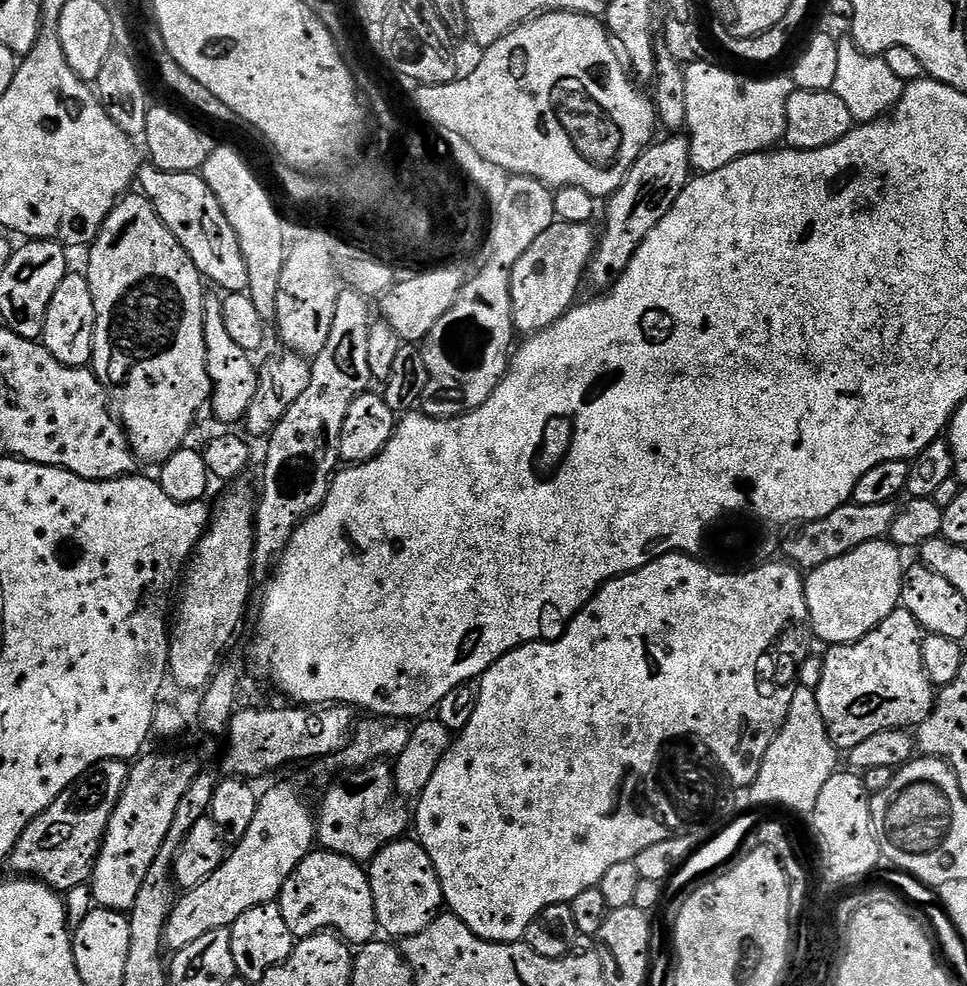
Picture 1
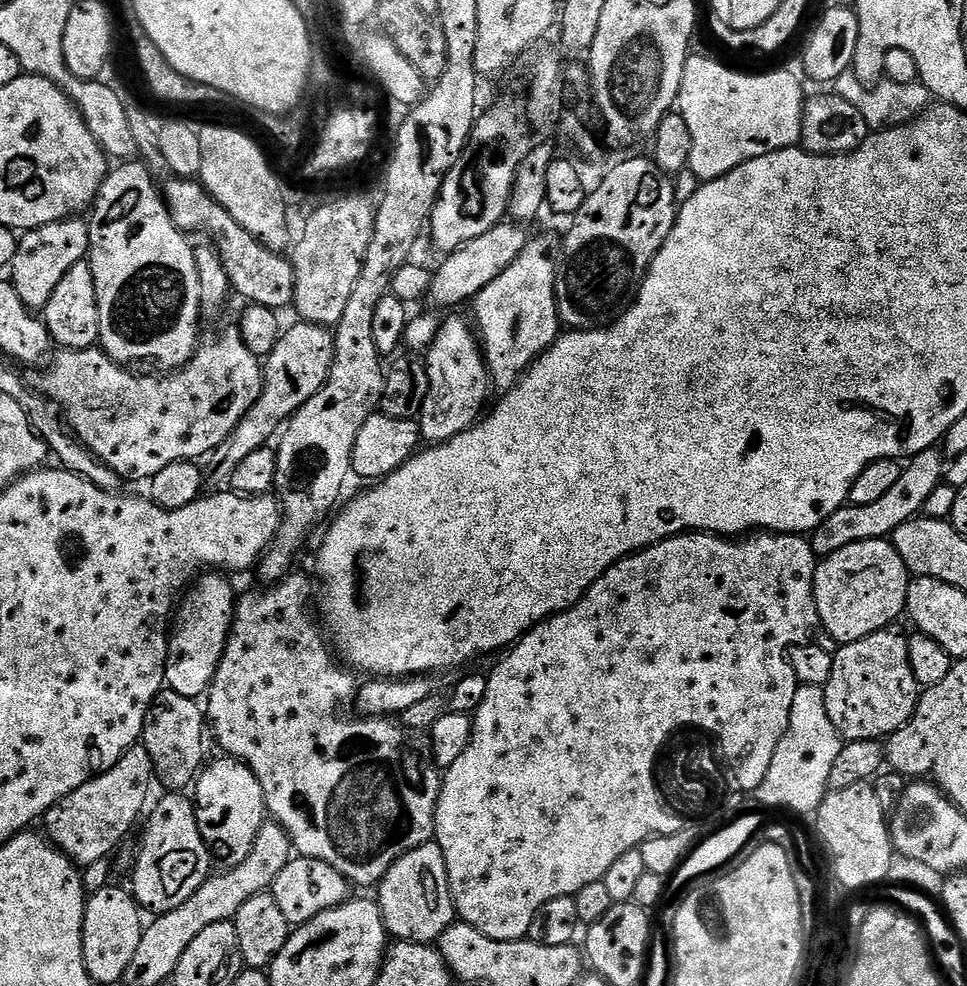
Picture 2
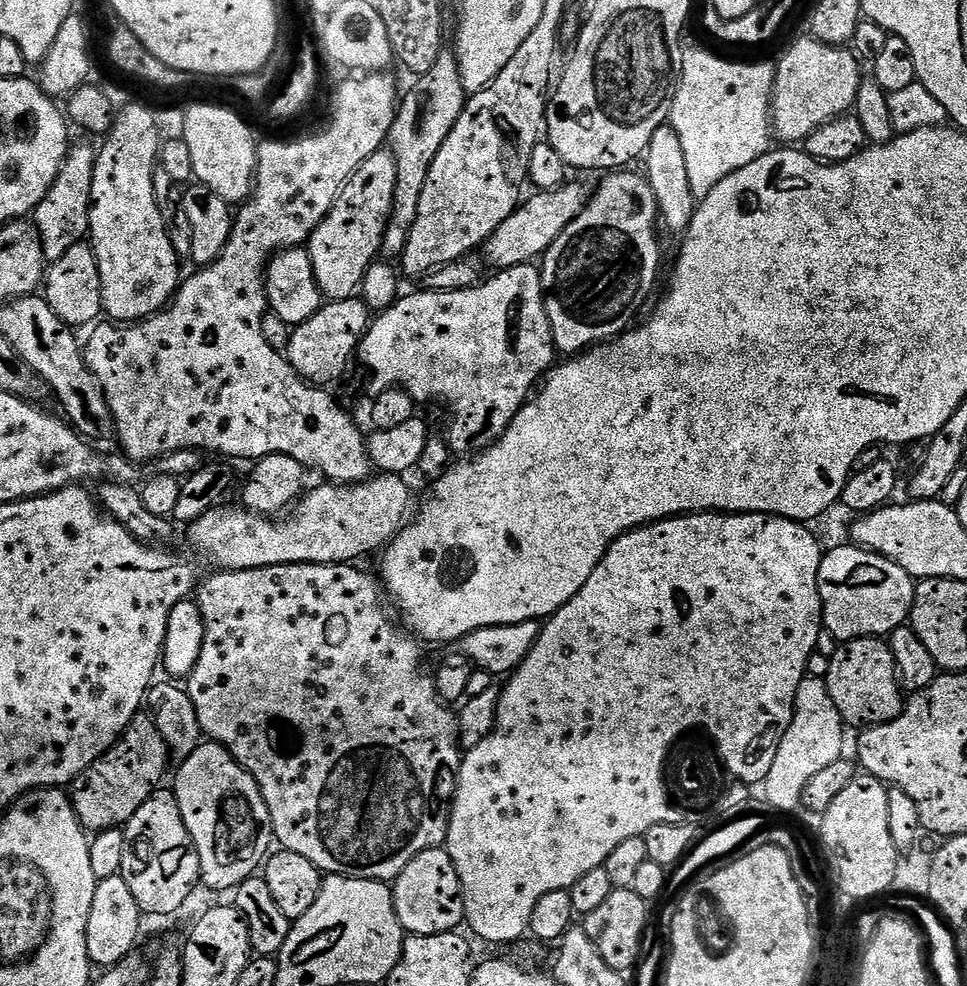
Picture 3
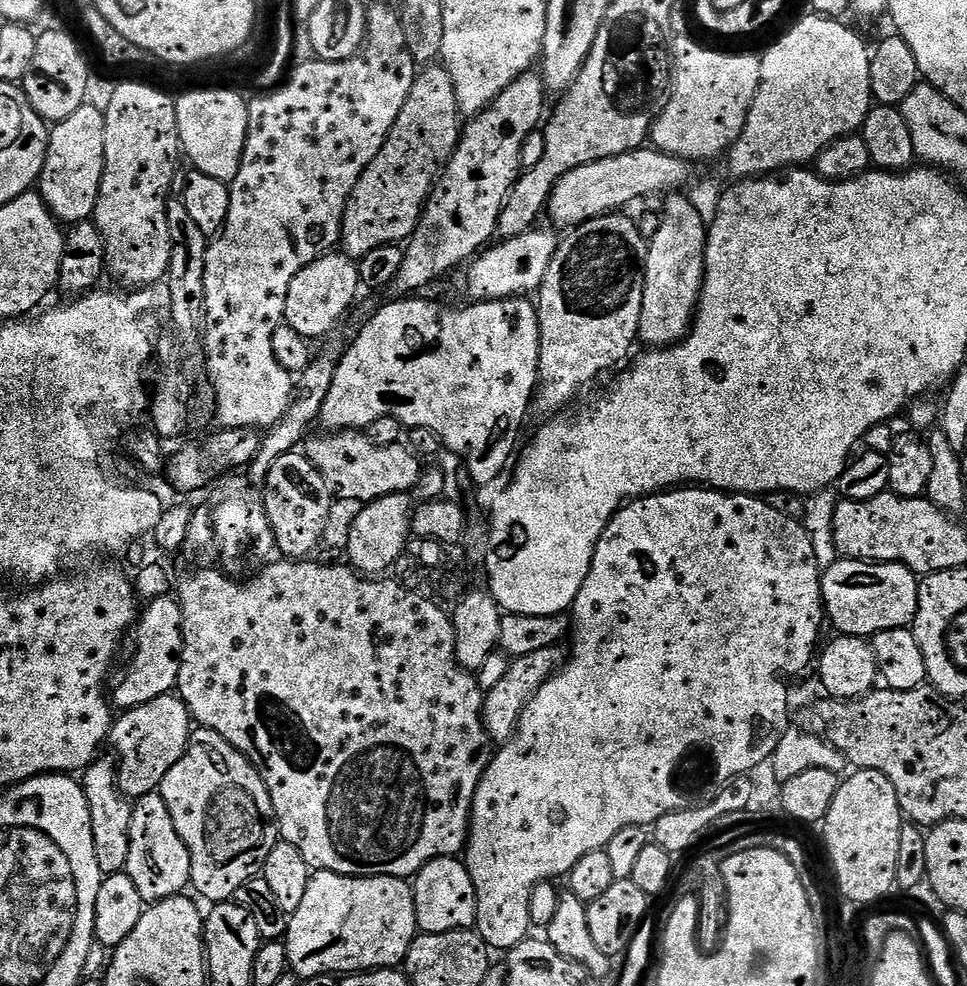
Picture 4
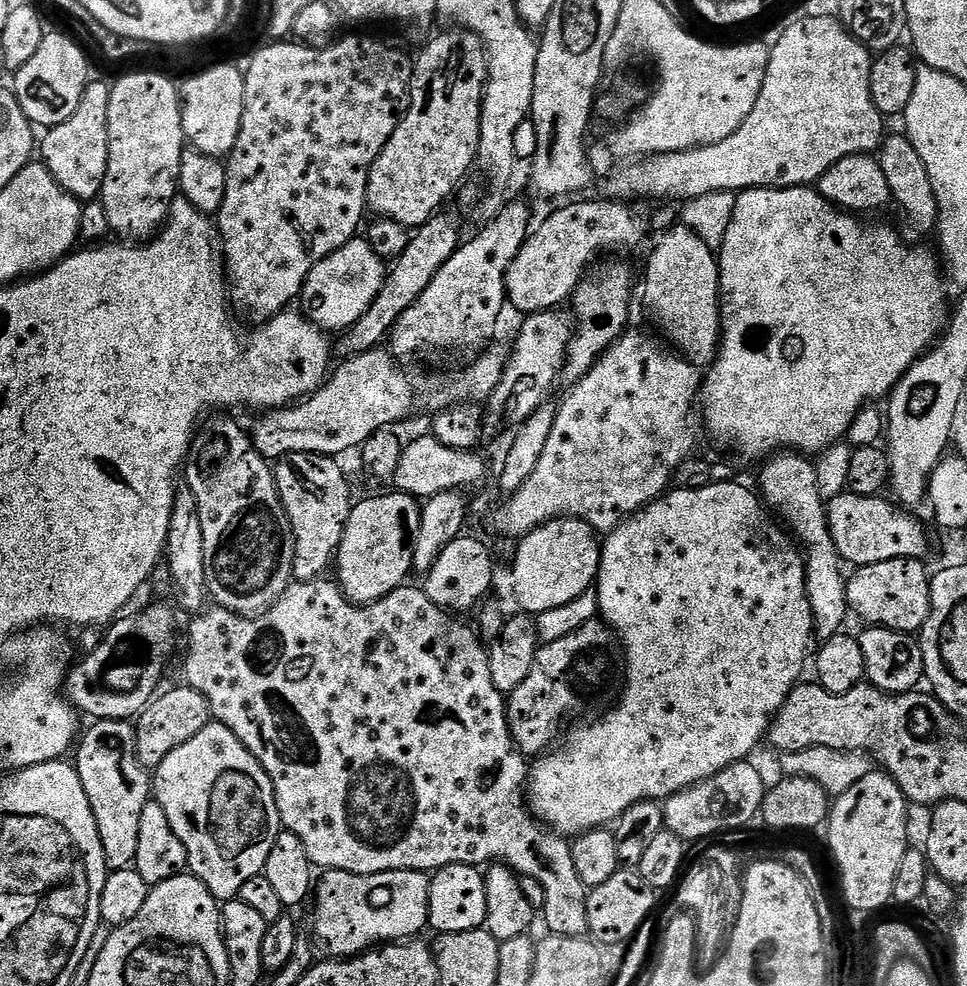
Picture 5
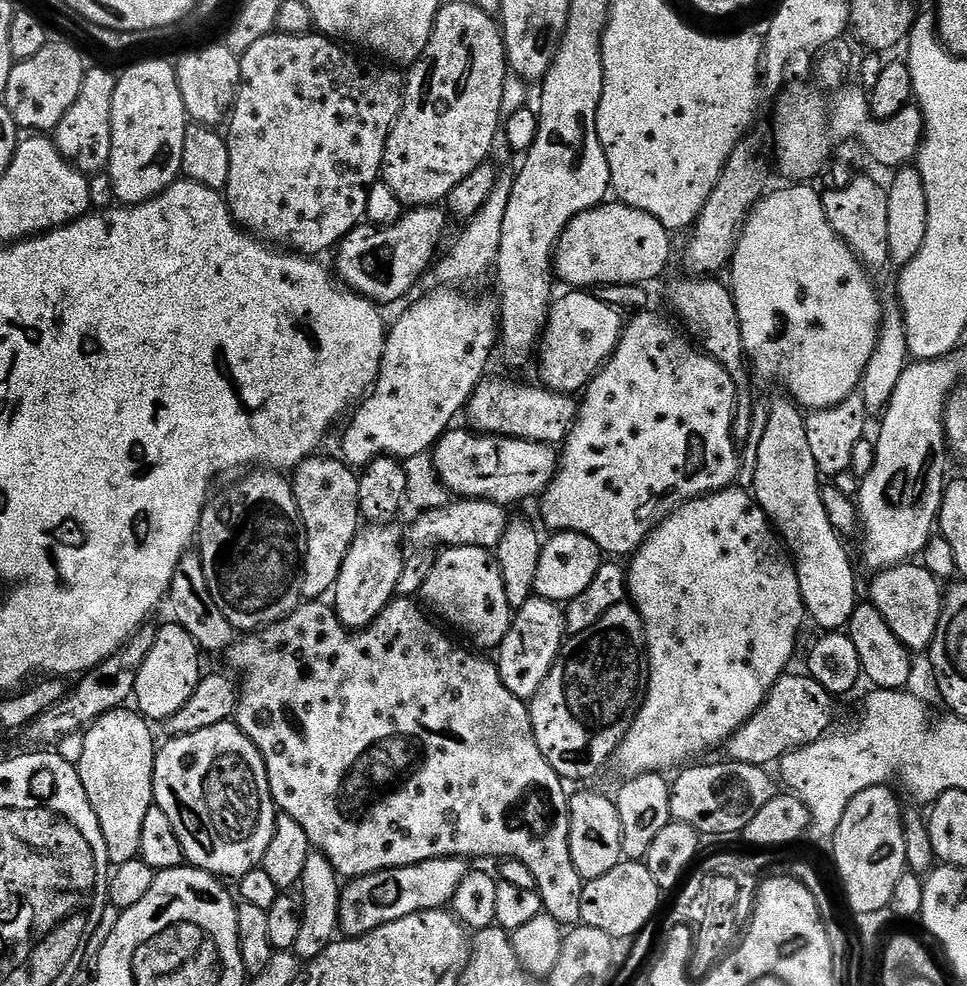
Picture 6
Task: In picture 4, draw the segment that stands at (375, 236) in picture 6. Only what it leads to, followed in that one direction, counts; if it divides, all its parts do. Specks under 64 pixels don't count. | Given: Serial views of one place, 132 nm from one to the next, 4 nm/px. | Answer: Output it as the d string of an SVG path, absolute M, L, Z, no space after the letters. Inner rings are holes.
M343 254L318 256L310 266L298 270L294 282L290 282L284 311L287 327L305 338L324 336L351 310L359 292L362 292L362 285L357 261Z

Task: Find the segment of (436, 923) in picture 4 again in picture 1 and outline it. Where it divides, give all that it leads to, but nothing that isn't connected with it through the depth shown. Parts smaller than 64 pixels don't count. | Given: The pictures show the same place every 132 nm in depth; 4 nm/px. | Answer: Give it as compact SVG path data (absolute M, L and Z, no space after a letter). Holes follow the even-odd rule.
M401 838L386 845L370 861L366 871L370 890L374 894L376 923L385 937L403 938L418 934L426 930L426 926L430 926L430 922L441 911L444 895L434 862L430 862L430 854L426 854L426 850L415 839Z

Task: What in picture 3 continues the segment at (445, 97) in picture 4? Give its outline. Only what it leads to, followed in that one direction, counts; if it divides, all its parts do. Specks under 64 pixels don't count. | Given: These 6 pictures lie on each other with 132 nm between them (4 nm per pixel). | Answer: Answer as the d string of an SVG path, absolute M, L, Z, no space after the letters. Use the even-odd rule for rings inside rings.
M391 151L370 154L370 158L366 158L366 162L362 162L360 169L352 175L350 182L346 182L330 214L326 214L324 221L314 230L306 251L314 266L321 297L329 301L350 300L361 291L366 270L381 255L384 247L397 178L396 157Z

